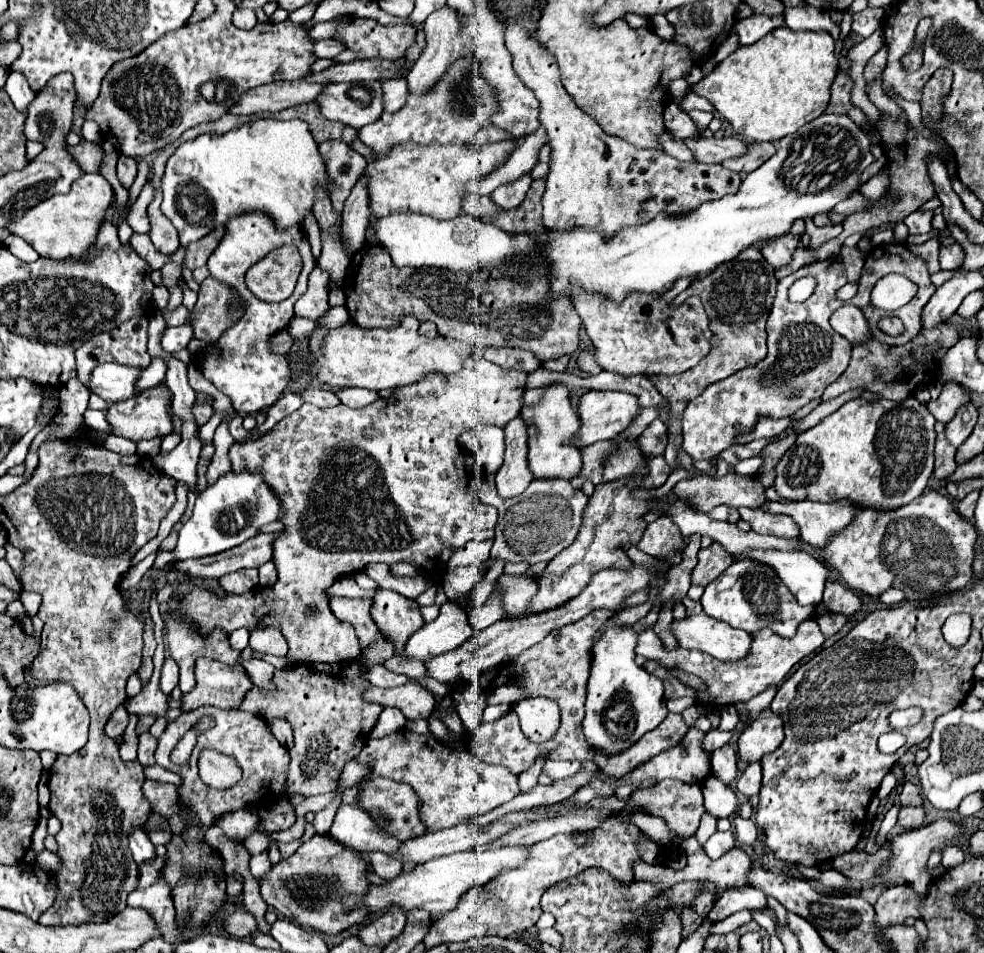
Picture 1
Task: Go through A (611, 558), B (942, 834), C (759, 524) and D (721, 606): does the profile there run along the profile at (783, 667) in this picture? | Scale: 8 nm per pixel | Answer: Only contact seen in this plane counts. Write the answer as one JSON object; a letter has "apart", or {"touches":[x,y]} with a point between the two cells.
{"A":"apart","B":"apart","C":"apart","D":{"touches":[778,634]}}

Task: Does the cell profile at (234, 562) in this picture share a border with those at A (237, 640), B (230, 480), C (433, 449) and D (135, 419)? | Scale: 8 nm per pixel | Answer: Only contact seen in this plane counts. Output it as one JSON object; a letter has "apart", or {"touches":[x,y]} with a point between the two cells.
{"A":"apart","B":{"touches":[217,552]},"C":{"touches":[273,546]},"D":"apart"}

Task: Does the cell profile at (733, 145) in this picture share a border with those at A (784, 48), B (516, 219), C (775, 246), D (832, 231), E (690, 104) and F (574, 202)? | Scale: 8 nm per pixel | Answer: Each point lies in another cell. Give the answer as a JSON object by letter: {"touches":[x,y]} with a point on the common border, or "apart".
{"A":{"touches":[742,138]},"B":"apart","C":"apart","D":"apart","E":"apart","F":{"touches":[708,163]}}

